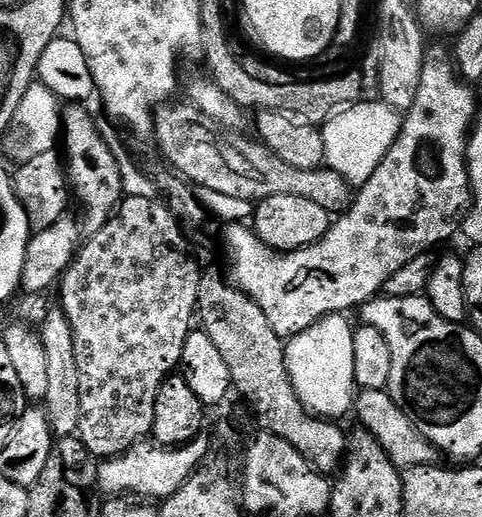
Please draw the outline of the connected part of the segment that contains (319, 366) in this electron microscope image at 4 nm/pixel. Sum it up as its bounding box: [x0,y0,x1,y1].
[286,313,357,421]

